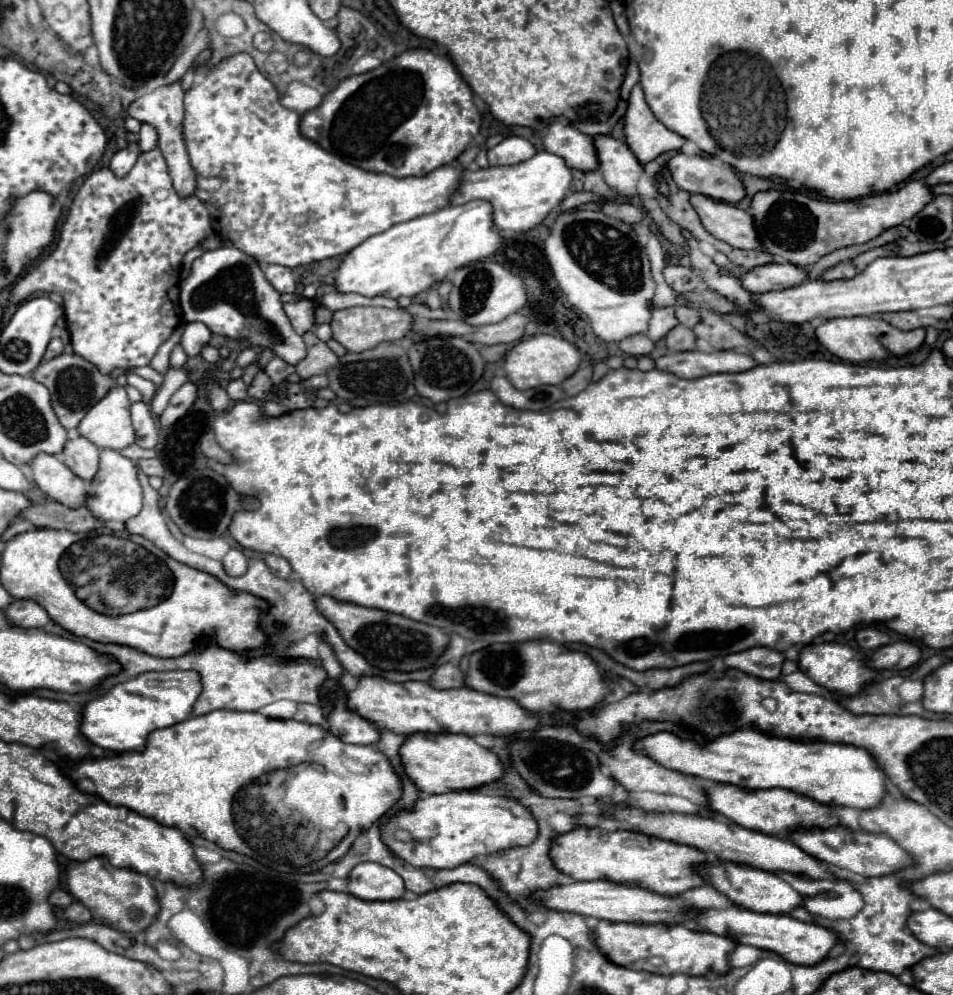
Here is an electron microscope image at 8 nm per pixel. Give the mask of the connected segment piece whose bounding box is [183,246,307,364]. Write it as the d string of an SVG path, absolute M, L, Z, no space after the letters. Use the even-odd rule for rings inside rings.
M219 246L195 258L189 276L183 280L183 318L185 322L203 322L215 334L247 338L271 348L275 356L289 364L301 362L307 354L303 336L293 330L285 316L279 292L267 282L257 260L235 246Z

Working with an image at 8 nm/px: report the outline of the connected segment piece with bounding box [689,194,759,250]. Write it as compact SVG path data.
M689 194L689 202L699 214L705 230L717 240L723 240L741 250L759 248L757 232L753 230L753 218L749 218L745 210L703 194Z

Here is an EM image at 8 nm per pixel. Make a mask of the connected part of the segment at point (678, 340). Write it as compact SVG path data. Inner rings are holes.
M675 326L665 336L665 346L673 350L693 350L695 348L695 334L691 328Z

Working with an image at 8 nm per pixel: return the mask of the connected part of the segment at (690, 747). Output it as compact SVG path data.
M747 728L719 736L705 746L681 740L671 732L659 732L641 738L641 742L637 742L637 750L645 750L645 754L665 768L681 770L697 778L709 778L751 790L785 788L831 806L871 810L877 808L887 794L887 774L871 752L847 744L795 742L787 738L771 738Z

